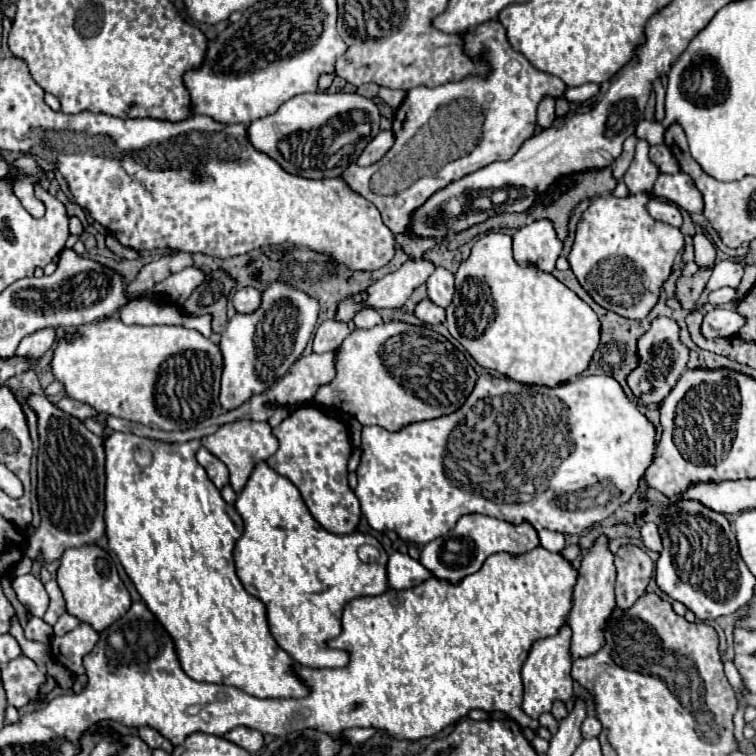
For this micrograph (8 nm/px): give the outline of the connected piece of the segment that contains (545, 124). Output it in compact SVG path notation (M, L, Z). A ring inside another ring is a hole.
M546 97L538 105L538 127L540 129L550 129L554 119L556 119L556 115L554 115L554 99Z

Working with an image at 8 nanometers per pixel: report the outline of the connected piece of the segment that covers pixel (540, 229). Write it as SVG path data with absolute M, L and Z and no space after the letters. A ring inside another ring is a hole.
M542 219L518 229L514 235L514 257L520 265L528 261L538 269L552 273L556 269L556 259L562 253L564 243L558 239L552 221Z

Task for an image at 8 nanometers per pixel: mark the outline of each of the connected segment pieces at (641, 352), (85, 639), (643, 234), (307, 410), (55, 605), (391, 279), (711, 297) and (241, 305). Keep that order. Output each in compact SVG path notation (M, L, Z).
M656 317L652 319L650 329L638 337L638 343L636 343L638 367L630 371L630 375L626 377L626 383L632 395L638 399L638 403L642 403L644 407L660 407L666 395L674 389L674 385L678 383L678 379L688 367L690 349L682 345L678 335L680 335L680 327L672 317Z
M80 623L64 637L52 639L52 657L68 667L74 675L84 675L82 657L94 649L94 643L98 643L98 633L90 625Z
M638 139L634 161L624 175L632 195L626 199L616 199L614 195L598 197L578 223L576 241L568 255L574 275L590 297L604 309L628 319L644 319L650 313L672 271L674 257L684 247L680 229L652 219L646 211L648 193L652 193L658 177L658 167L648 159L648 149L650 143Z
M304 405L286 417L274 435L280 441L278 451L268 459L268 465L288 477L298 491L312 517L330 533L352 533L360 521L360 503L348 487L348 459L352 447L348 443L348 427L336 417L320 411L320 407Z
M50 579L48 583L44 583L44 587L46 587L46 591L48 591L50 605L48 605L48 611L46 611L46 615L44 615L42 619L44 619L48 625L54 625L56 619L66 611L66 603L64 603L62 591L58 589L58 585L56 585L54 579Z
M408 259L400 265L398 271L384 275L376 283L372 283L364 293L344 299L336 311L336 319L350 321L356 311L362 307L402 307L410 295L428 281L428 277L434 273L434 263L430 259Z
M720 287L720 289L708 293L708 303L710 305L726 305L734 299L736 299L736 289L732 289L732 287Z
M242 287L242 289L236 291L232 303L234 303L234 309L238 313L256 311L258 309L258 303L260 303L260 291L254 289L254 287Z

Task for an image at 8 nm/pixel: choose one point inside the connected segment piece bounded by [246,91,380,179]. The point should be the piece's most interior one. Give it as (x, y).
(296, 137)

